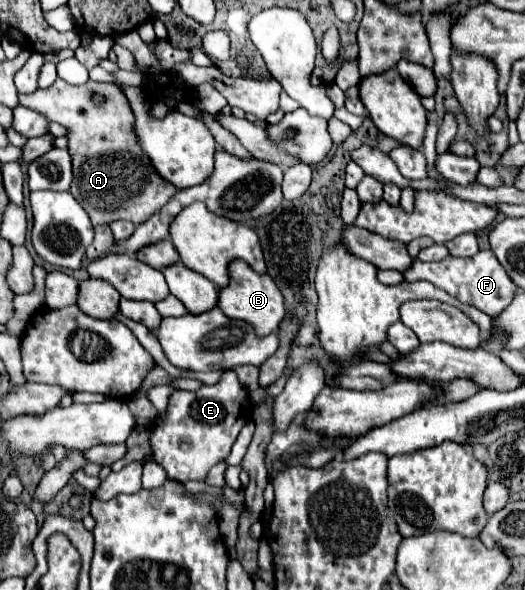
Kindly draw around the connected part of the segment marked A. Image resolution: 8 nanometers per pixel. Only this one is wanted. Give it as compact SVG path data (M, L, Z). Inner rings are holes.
M56 79L48 89L38 89L30 95L20 95L22 107L38 111L48 121L56 121L68 129L68 151L72 157L70 193L80 201L92 225L108 225L118 219L144 223L152 213L160 211L176 193L162 177L156 177L148 157L134 139L134 115L122 89L108 83L88 81L88 85L68 85ZM92 93L102 93L104 103L94 105Z

